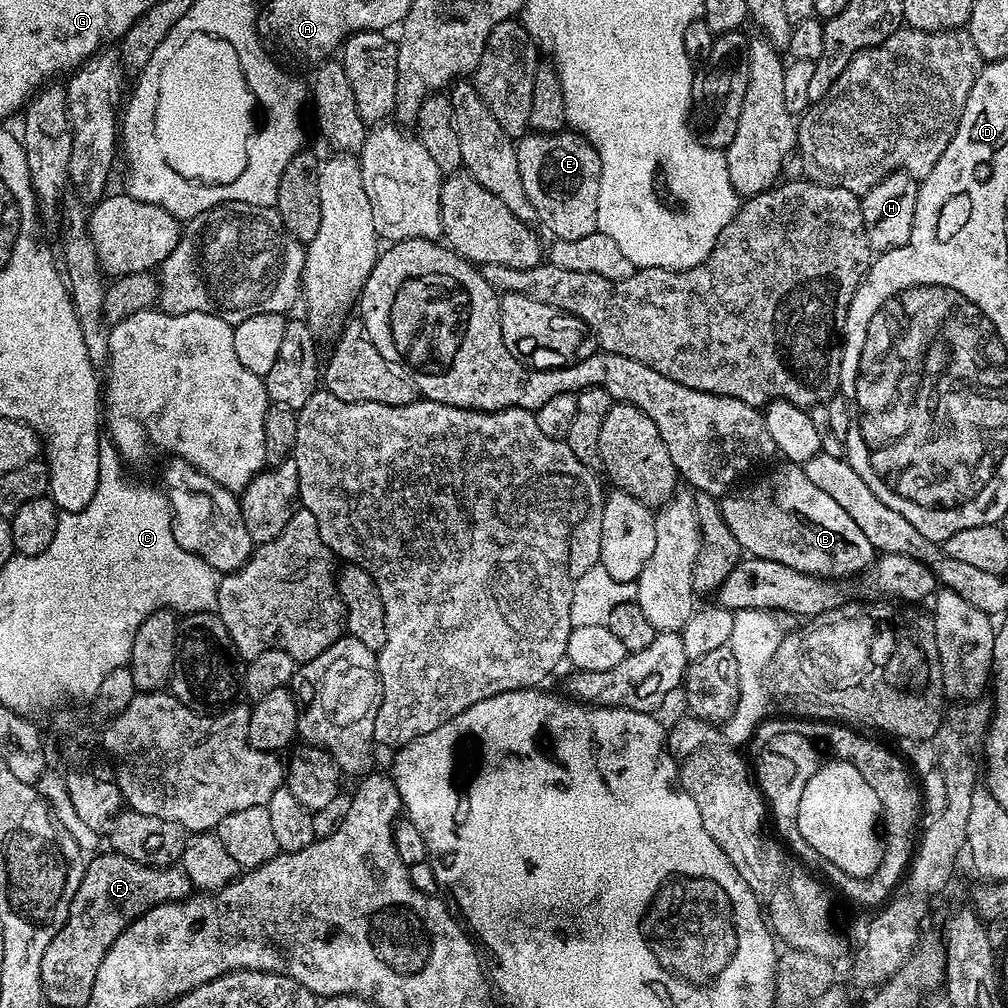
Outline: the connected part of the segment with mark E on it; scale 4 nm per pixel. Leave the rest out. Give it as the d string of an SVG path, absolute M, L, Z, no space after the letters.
M565 130L563 132L537 132L529 131L515 141L516 157L518 158L518 174L522 177L522 186L526 189L526 198L530 198L531 204L536 211L536 220L544 223L544 228L557 240L573 240L574 238L586 238L586 234L594 234L598 231L598 186L602 182L602 160L598 158L598 150L586 137L581 136L575 130Z

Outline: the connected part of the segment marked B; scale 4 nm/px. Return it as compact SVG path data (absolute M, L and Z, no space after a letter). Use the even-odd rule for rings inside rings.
M785 463L783 467L774 469L769 476L762 477L749 488L737 487L729 491L720 500L722 518L726 518L726 526L730 526L730 534L738 538L741 549L748 556L770 558L774 562L782 562L782 566L790 566L811 576L841 578L871 568L878 553L870 538L866 538L866 534L862 534L861 528L855 524L854 518L850 518L850 514L846 514L846 510L842 510L842 506L830 498L830 494L818 490L818 486L806 478L801 465Z

